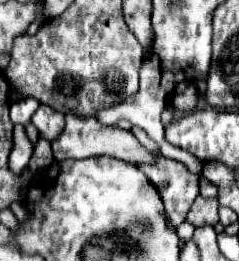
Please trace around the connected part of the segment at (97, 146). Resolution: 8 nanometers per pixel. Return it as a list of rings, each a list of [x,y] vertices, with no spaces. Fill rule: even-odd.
[[[66,114],[66,128],[64,132],[52,142],[52,150],[56,160],[72,160],[72,158],[88,158],[88,156],[100,156],[108,154],[114,158],[122,158],[132,164],[140,162],[152,162],[152,154],[136,140],[136,136],[128,130],[116,128],[116,126],[104,126],[96,118],[78,118],[74,114]]]

